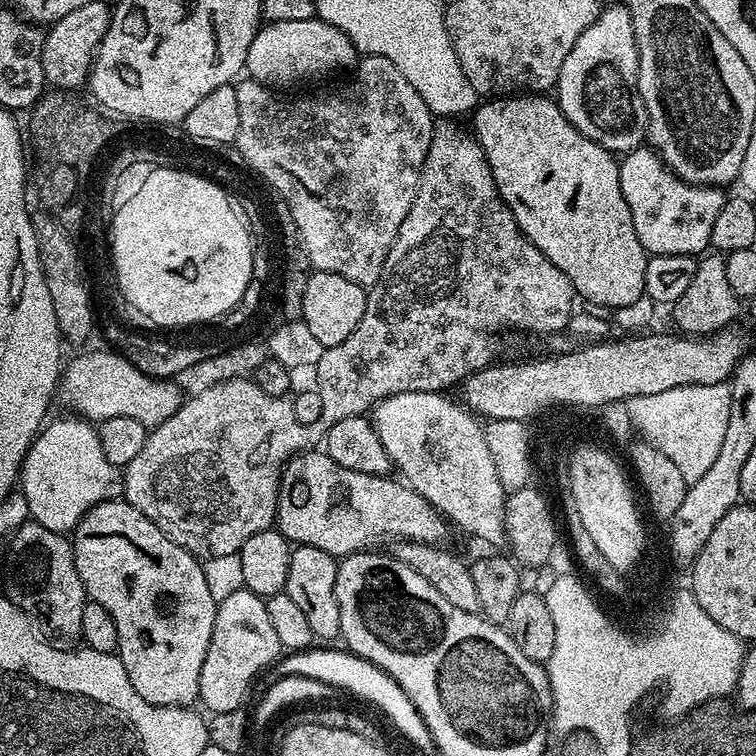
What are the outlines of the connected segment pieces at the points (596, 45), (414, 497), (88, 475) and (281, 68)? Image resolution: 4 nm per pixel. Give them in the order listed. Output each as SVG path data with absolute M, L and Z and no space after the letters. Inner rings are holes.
M623 2L601 7L594 22L590 22L570 46L560 77L556 79L554 92L566 119L591 140L603 141L604 136L622 131L638 112L637 66L638 50L628 7Z
M309 450L292 457L280 474L275 527L293 545L318 546L318 550L326 550L332 556L343 558L351 552L367 549L368 542L374 541L376 536L396 536L395 538L400 540L434 545L443 541L440 540L444 536L443 517L426 498L422 498L413 488L408 487L407 483L399 479L392 480L393 478L388 476L371 476L365 472L346 470L346 466L338 466L338 462L334 462L327 451L316 451Z
M68 414L65 420L56 420L50 424L43 429L42 439L32 441L28 453L24 455L18 477L19 487L24 487L21 488L22 494L28 503L31 519L46 526L46 530L57 529L56 516L79 518L92 505L119 497L122 492L121 473L117 465L106 462L99 431L89 421ZM44 448L48 451L48 472L44 472ZM44 484L49 484L48 501L45 504Z
M313 18L311 20L274 20L265 23L263 27L257 31L256 37L250 42L250 50L246 54L246 72L253 80L257 80L260 84L269 86L280 86L276 84L296 84L299 80L312 80L315 76L324 76L327 72L332 72L335 68L348 68L351 69L357 63L358 53L356 47L350 42L350 38L346 38L346 34L342 34L342 30L338 30L334 26L330 26L326 21Z

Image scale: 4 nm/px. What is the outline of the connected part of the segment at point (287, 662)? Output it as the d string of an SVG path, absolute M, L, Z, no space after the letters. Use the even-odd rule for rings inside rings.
M313 647L311 650L296 650L285 655L283 659L275 665L274 671L277 677L305 676L311 680L317 680L323 684L331 684L333 689L345 688L348 692L353 692L356 696L361 696L364 700L369 700L376 708L381 708L388 715L388 720L417 748L420 752L437 751L430 730L426 722L418 714L414 702L406 693L397 686L395 682L387 676L381 668L375 668L370 662L366 662L361 656L353 656L347 650L341 652L331 652L331 647ZM288 656L288 657L286 657ZM285 659L285 660L284 660ZM284 660L284 661L283 661Z

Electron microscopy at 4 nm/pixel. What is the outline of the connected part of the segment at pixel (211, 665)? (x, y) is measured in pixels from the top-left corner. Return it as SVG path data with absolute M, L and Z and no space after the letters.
M239 588L230 594L230 598L217 603L210 646L200 671L199 703L205 704L212 714L245 707L244 699L248 696L252 679L267 664L275 665L281 652L278 634L270 623L267 603L247 588Z

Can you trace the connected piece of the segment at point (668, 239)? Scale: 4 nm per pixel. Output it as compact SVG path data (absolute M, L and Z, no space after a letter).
M643 147L634 149L625 160L619 161L622 198L626 198L626 206L630 206L630 218L634 218L638 242L642 242L645 252L653 256L682 254L699 257L711 245L714 218L718 218L718 210L722 210L725 193L720 193L723 191L716 186L688 184L685 180L679 180L651 147Z

